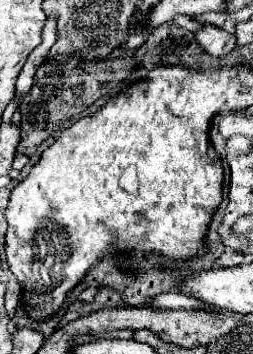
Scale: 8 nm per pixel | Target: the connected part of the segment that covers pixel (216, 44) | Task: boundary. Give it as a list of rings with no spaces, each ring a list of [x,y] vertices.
[[[201,24],[201,30],[195,32],[195,38],[211,56],[225,56],[237,46],[235,34],[229,34],[213,24]]]

